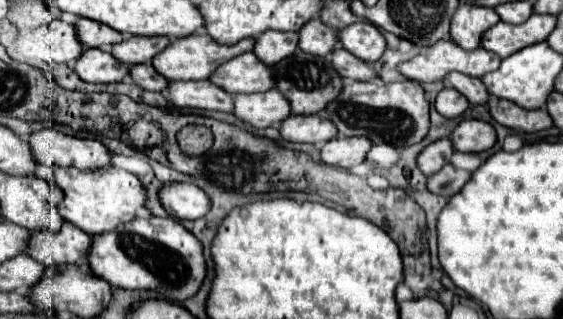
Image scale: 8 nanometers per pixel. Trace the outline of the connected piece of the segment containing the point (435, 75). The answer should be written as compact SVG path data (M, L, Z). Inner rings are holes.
M438 40L436 44L432 44L430 48L422 50L418 56L414 56L412 60L400 62L398 64L398 72L404 74L410 80L418 80L418 82L434 82L434 80L442 80L446 76L446 72L462 72L468 76L482 76L486 72L492 72L498 68L500 64L500 56L494 52L488 52L484 48L476 48L476 50L462 50L458 44L450 42L450 40Z

